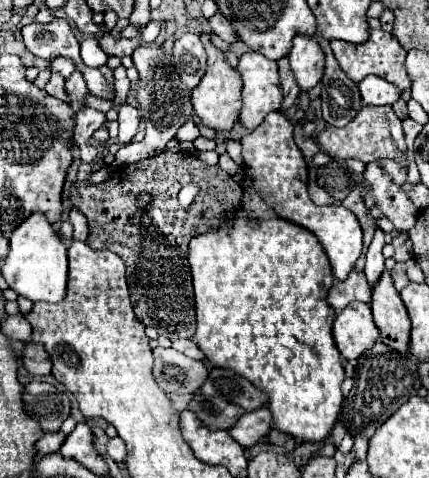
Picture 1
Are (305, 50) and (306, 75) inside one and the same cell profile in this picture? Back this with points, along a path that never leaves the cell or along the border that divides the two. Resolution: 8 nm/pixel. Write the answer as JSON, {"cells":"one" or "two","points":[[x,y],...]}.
{"cells":"one","points":[[310,64]]}

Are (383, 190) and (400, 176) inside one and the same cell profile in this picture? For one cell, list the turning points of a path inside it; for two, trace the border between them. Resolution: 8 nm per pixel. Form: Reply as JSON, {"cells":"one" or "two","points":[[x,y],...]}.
{"cells":"two","points":[[377,161],[379,165],[381,165],[383,169],[387,171],[387,174],[390,175],[390,177],[392,177],[394,183],[402,187]]}

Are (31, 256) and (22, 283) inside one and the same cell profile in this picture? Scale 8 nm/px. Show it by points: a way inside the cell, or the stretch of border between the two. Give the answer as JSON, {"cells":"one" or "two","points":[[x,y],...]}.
{"cells":"one","points":[[27,270]]}

